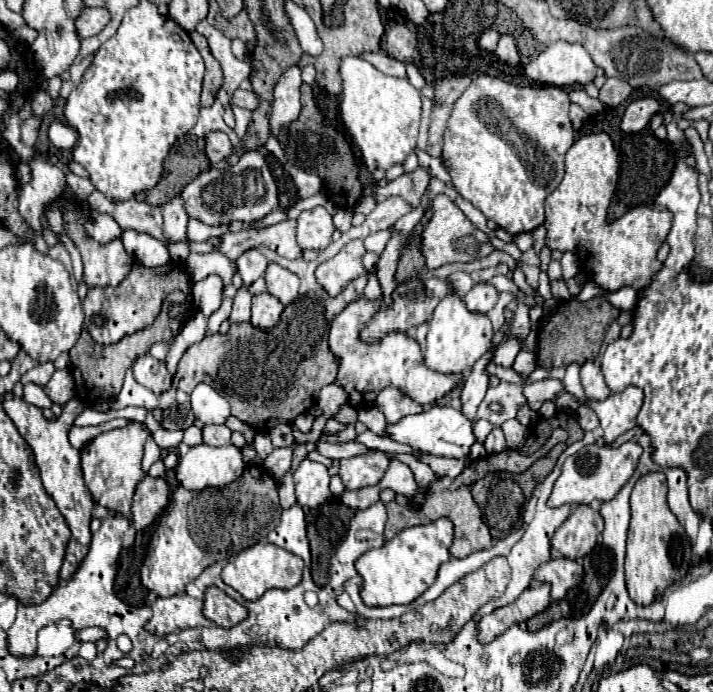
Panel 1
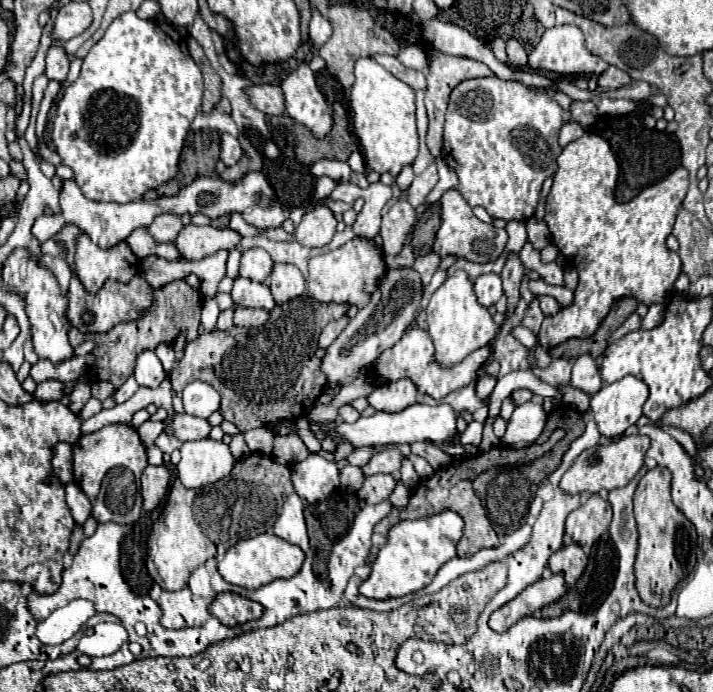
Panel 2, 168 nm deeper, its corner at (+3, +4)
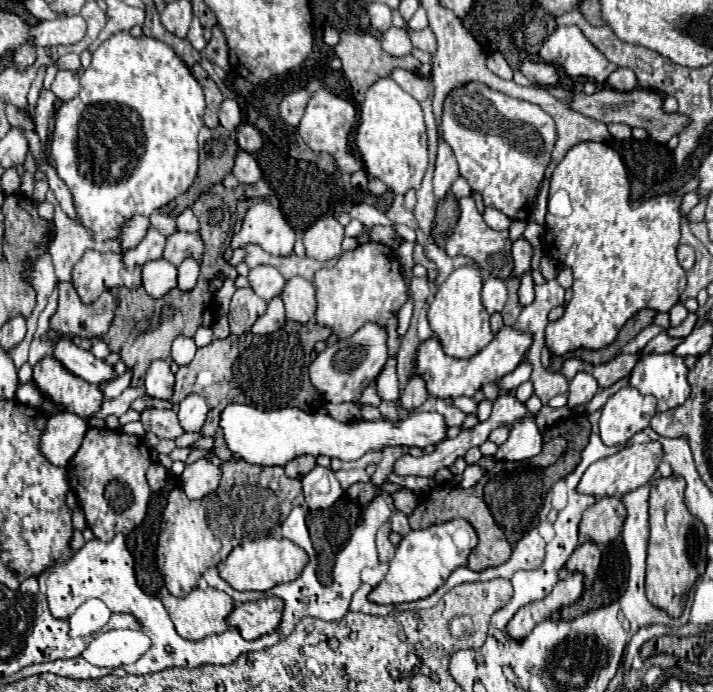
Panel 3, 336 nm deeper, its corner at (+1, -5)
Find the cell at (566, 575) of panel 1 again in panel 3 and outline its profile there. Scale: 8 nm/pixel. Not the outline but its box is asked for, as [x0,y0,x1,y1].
[566,542,602,588]

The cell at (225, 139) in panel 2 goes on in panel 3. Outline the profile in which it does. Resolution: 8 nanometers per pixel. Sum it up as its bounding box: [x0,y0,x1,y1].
[232,150,262,184]

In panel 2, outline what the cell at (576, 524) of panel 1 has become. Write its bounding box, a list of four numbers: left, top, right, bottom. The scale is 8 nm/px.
[566,495,612,549]

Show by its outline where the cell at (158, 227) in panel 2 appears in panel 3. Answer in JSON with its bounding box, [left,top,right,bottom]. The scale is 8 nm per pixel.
[122,230,166,270]

